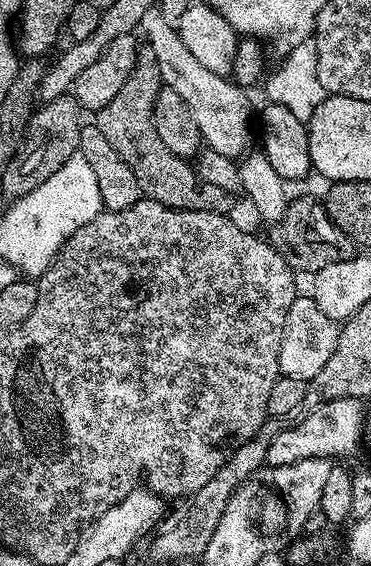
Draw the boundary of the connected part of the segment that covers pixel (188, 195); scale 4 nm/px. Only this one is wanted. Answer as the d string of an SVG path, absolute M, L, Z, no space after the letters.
M146 44L140 45L129 80L121 84L121 92L117 92L117 96L113 96L105 108L94 111L93 125L99 129L101 136L105 136L105 140L109 140L109 145L119 153L121 160L133 168L133 176L137 176L137 188L141 188L144 198L174 210L230 215L232 191L217 188L217 184L209 184L209 180L200 176L188 159L169 152L161 136L157 136L157 128L153 128L153 104L164 88L161 67L157 65L157 56L153 56L153 48Z

